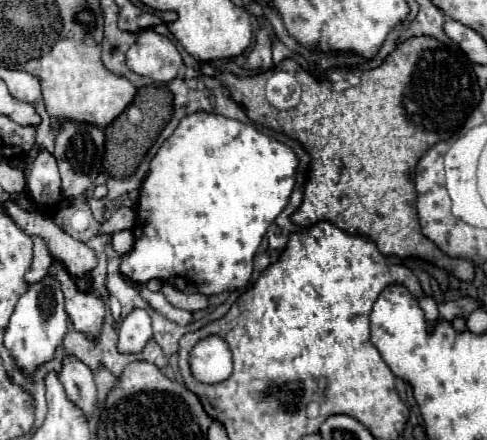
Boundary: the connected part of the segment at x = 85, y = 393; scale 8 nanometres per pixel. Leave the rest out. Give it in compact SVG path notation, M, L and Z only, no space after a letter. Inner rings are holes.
M65 357L59 381L65 387L69 401L83 411L85 419L89 419L97 407L97 387L93 381L93 373L75 357Z

